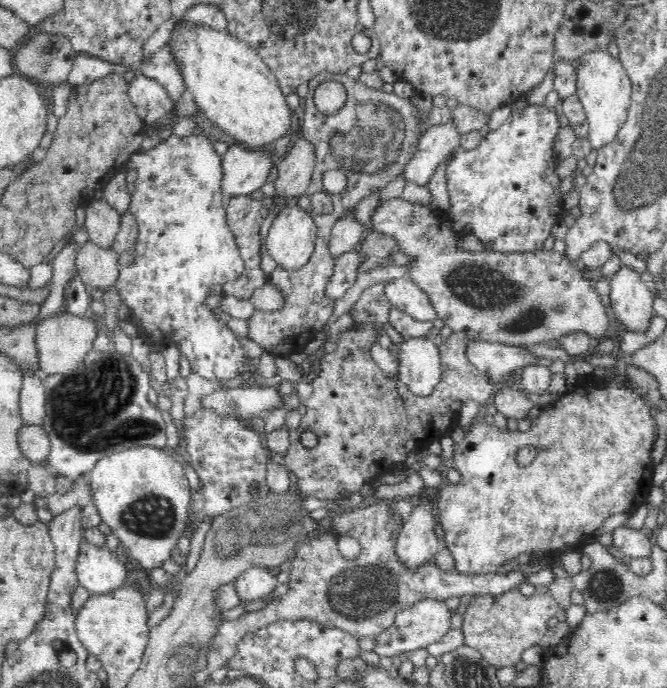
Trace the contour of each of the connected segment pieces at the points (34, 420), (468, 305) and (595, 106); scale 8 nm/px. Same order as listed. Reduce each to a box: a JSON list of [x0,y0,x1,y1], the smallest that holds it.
[[20,373,46,426],[367,195,610,349],[573,50,633,149]]

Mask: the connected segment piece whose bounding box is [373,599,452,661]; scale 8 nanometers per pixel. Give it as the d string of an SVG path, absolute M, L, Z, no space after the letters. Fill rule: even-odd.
M426 599L412 608L402 610L394 618L392 626L380 633L375 640L373 651L378 654L379 658L386 657L394 661L401 653L438 646L441 638L451 629L451 613L444 601L433 599Z

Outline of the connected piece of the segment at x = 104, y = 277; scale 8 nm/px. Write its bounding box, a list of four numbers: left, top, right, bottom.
[74,241,120,291]

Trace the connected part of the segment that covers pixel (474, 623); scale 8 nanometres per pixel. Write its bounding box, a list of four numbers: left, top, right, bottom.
[461,589,559,669]

